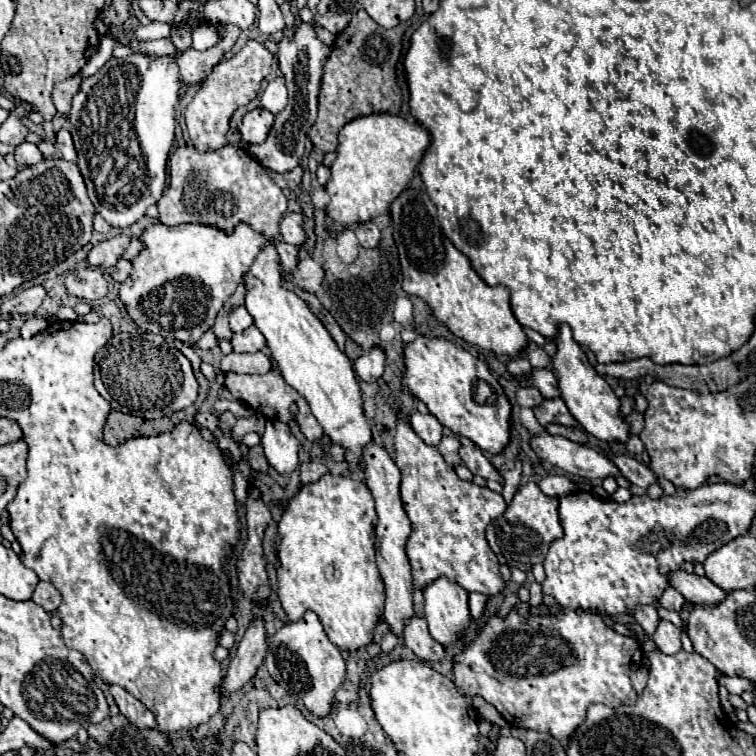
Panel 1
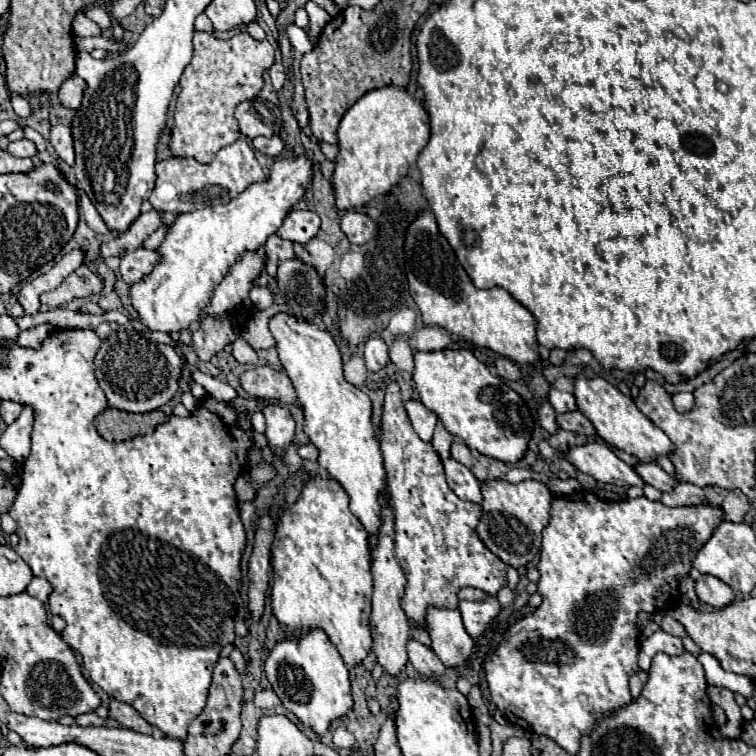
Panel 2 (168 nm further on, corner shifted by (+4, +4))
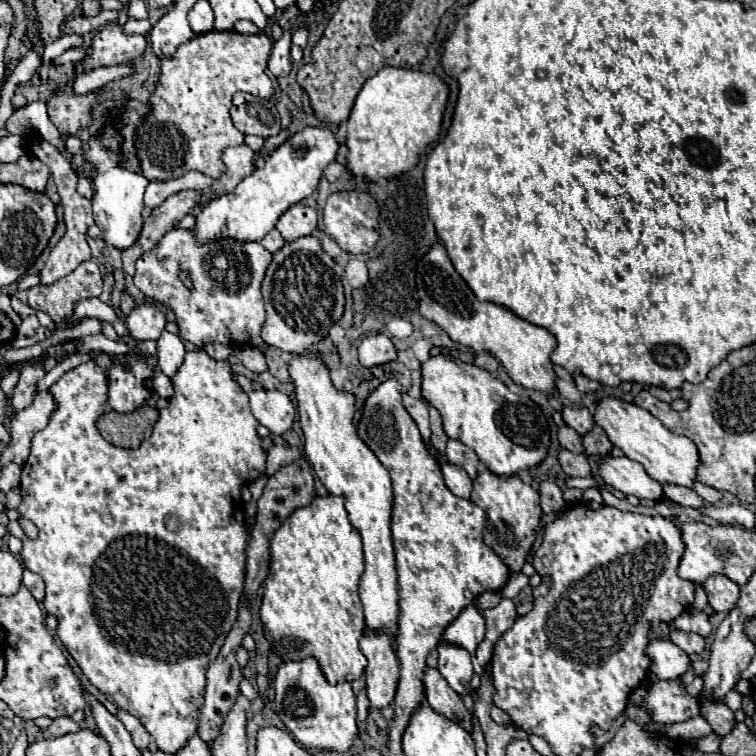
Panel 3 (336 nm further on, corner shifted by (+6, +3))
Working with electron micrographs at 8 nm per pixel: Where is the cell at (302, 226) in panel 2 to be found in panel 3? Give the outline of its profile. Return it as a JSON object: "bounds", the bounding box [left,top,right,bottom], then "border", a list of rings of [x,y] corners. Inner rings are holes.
{"bounds":[277,205,317,241],"border":[[[291,205],[277,221],[277,229],[285,241],[295,241],[299,237],[311,235],[317,229],[317,211],[309,205]]]}

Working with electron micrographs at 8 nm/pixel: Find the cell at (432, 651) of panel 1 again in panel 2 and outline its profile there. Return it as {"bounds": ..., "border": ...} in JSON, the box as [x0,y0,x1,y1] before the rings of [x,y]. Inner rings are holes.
{"bounds":[407,638,445,680],"border":[[[413,638],[407,642],[407,654],[409,654],[409,662],[417,668],[417,672],[427,676],[427,678],[435,680],[445,672],[445,666],[435,656],[433,648],[429,648],[429,646],[413,640]]]}

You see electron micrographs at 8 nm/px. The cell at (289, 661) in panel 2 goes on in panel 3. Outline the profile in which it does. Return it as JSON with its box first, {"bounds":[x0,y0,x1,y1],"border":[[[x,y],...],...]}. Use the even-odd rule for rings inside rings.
{"bounds":[273,657,357,753],"border":[[[313,657],[303,661],[287,661],[279,667],[275,677],[273,711],[279,713],[285,727],[303,747],[343,753],[349,751],[353,739],[357,737],[357,703],[351,685],[327,683]]]}

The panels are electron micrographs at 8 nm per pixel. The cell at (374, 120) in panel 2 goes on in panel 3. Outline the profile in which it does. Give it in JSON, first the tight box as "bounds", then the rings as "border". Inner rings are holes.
{"bounds":[347,67,449,181],"border":[[[383,67],[375,77],[365,81],[347,121],[349,171],[369,181],[411,171],[419,163],[421,153],[437,141],[443,121],[441,103],[447,101],[449,87],[439,75],[419,69]]]}

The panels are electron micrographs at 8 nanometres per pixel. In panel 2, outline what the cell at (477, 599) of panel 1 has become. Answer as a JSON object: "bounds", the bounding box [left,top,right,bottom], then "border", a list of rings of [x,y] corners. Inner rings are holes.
{"bounds":[459,596,501,638],"border":[[[487,596],[483,600],[461,600],[459,610],[463,616],[463,626],[471,638],[479,638],[491,624],[491,620],[499,614],[501,604],[497,596]]]}

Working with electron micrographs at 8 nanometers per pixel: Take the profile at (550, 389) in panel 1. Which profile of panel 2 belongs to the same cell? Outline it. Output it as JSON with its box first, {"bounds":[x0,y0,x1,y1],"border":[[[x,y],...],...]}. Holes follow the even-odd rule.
{"bounds":[549,386,575,412],"border":[[[551,386],[549,390],[549,404],[555,408],[555,412],[569,412],[575,410],[575,398],[569,392],[561,392],[555,386]]]}

